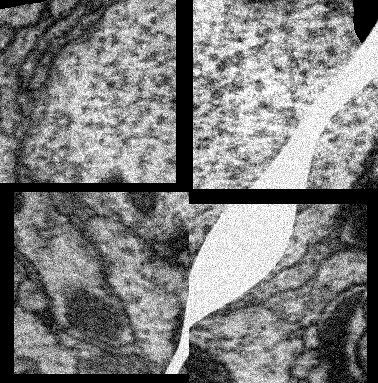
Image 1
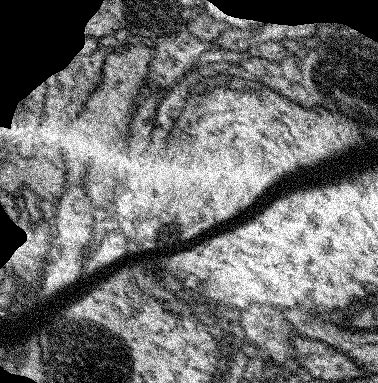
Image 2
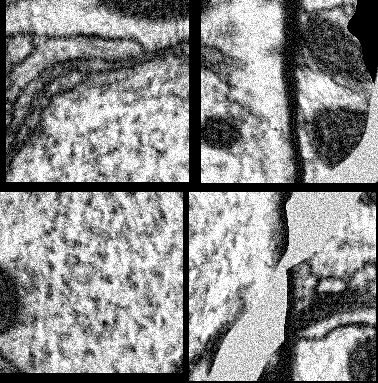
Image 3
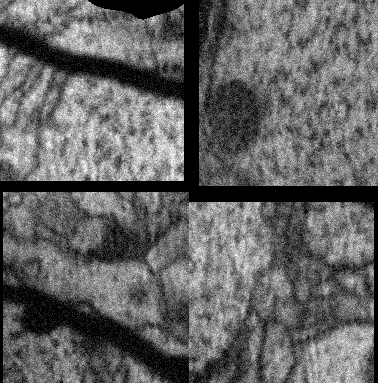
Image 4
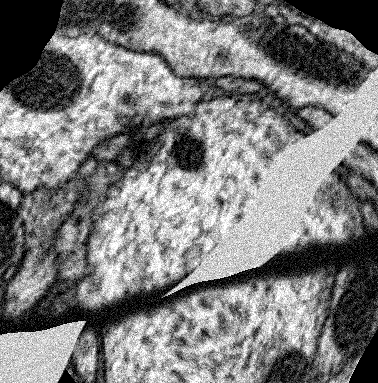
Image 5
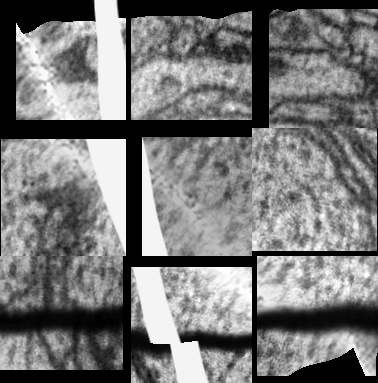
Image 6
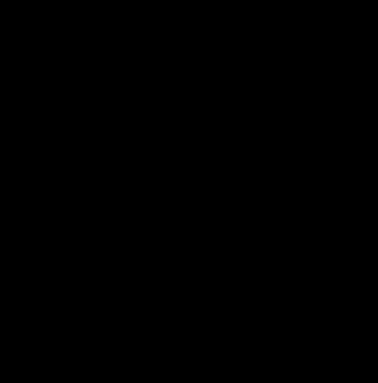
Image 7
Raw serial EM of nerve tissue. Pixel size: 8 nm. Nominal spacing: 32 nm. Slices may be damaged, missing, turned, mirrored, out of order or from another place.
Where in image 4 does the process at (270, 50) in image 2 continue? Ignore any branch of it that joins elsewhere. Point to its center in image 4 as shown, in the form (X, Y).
(9, 111)

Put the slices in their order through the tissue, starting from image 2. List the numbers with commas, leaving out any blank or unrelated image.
2, 4, 6, 5, 3, 1

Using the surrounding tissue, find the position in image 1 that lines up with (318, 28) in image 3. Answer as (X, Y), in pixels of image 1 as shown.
(101, 368)

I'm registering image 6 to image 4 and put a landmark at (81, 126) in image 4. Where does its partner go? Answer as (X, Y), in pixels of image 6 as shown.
(319, 203)

